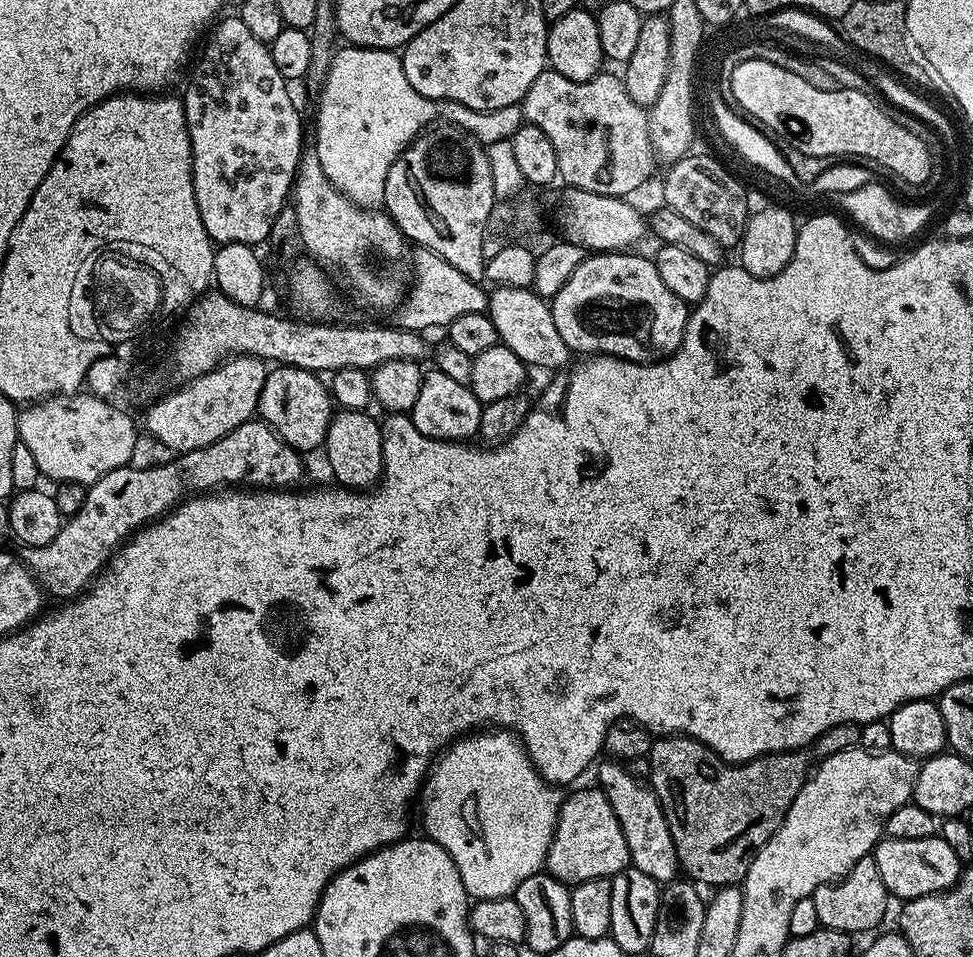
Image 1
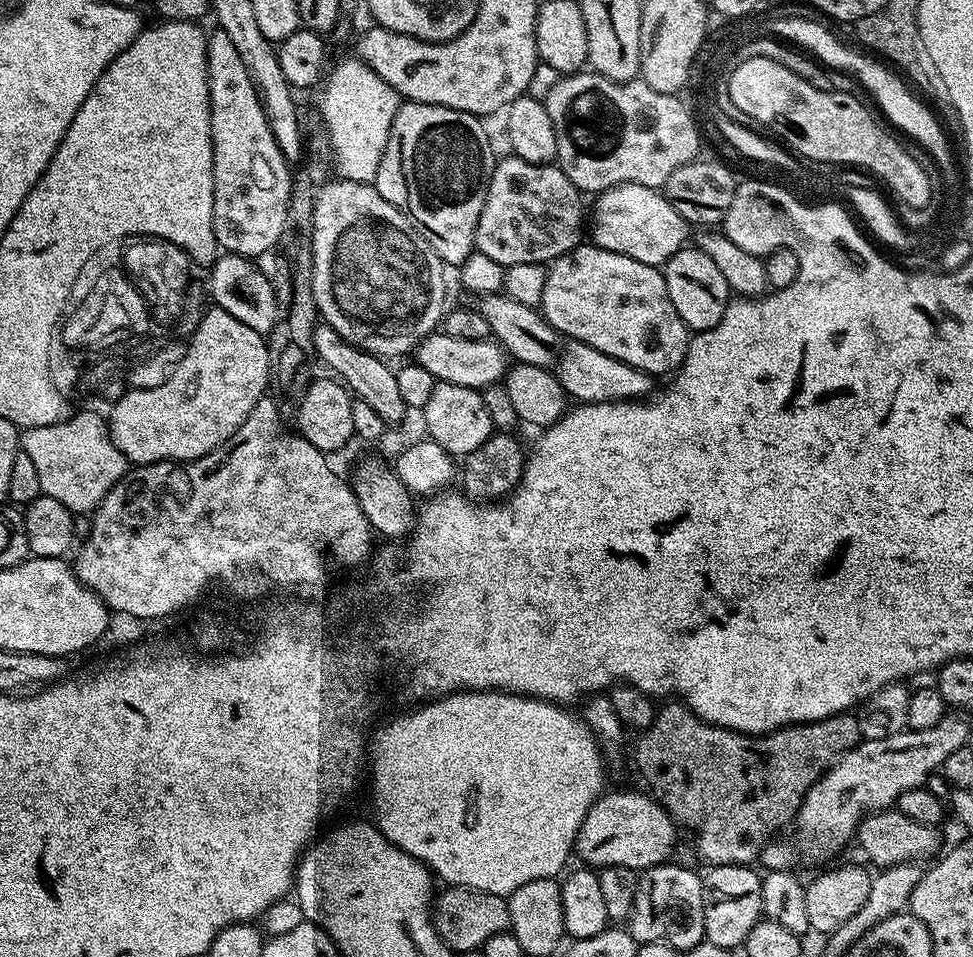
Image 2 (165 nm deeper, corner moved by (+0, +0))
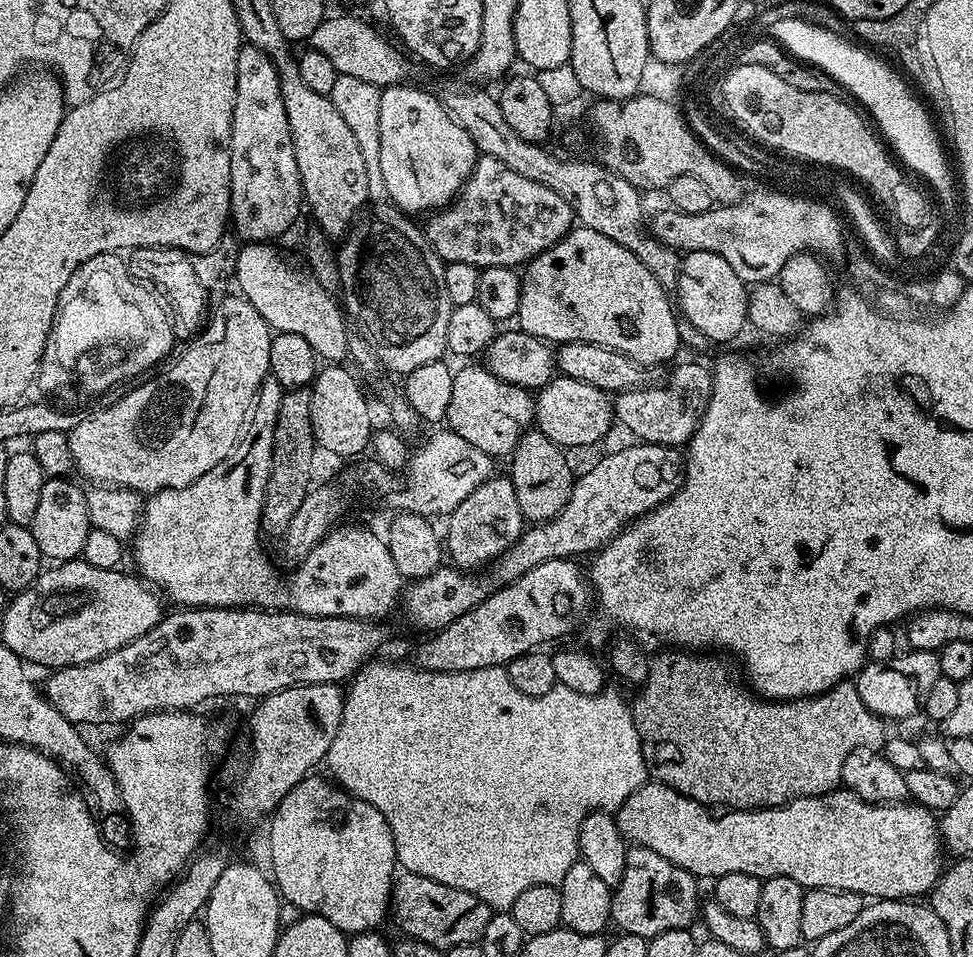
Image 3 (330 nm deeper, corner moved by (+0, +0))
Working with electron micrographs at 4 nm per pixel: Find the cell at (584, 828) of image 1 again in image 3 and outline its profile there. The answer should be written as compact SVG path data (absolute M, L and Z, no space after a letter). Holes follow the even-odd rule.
M649 779L641 788L634 790L626 802L617 808L614 815L616 825L620 833L624 835L625 841L629 845L646 850L654 850L654 854L662 854L666 862L674 862L682 870L686 870L691 876L703 878L715 878L725 876L726 874L750 874L757 876L762 882L781 876L782 878L794 878L804 889L810 888L837 888L843 892L856 892L859 896L865 898L875 898L876 900L908 900L909 898L920 898L923 894L931 893L936 881L942 875L942 863L940 864L940 852L942 853L942 837L938 827L937 817L929 808L923 808L920 804L908 802L893 802L890 804L871 804L862 798L858 798L854 793L847 790L833 790L822 794L821 796L807 796L791 800L789 804L782 805L781 808L754 808L751 810L728 810L723 814L725 816L711 816L709 809L700 804L697 800L686 798L678 790L660 783L658 780Z

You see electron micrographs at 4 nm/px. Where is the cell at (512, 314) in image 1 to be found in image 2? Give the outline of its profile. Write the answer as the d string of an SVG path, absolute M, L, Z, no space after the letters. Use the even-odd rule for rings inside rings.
M577 340L563 341L554 371L565 393L573 401L582 404L615 404L639 400L653 391L653 377L649 373L638 370L618 358L610 358L610 354L602 354L602 350L594 350L594 346L586 346Z

